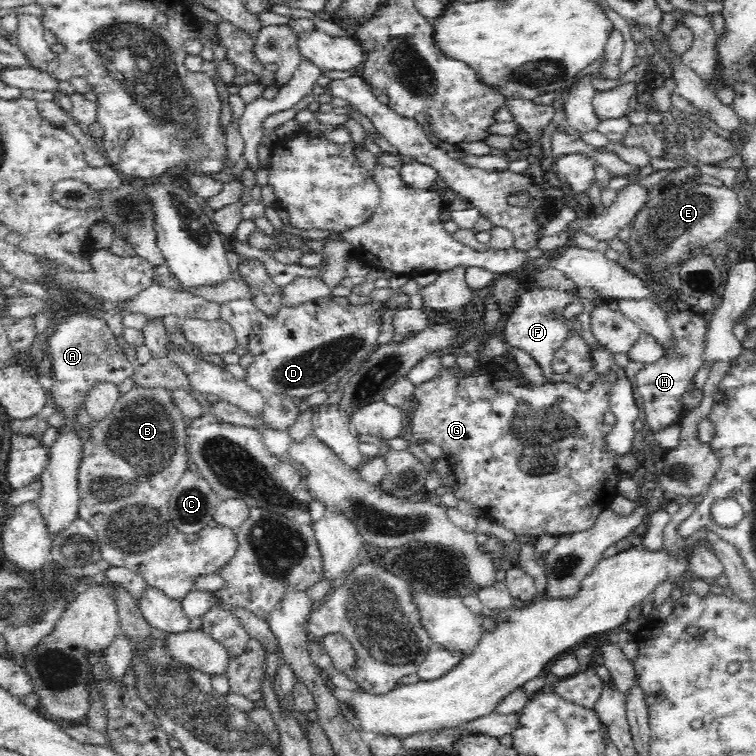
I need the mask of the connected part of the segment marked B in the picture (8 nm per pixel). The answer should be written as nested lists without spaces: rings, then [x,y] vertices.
[[[135,384],[135,386],[122,394],[118,401],[112,407],[112,410],[101,419],[93,419],[88,426],[84,426],[84,432],[86,436],[79,438],[81,440],[82,460],[80,460],[80,466],[78,466],[77,474],[77,506],[79,507],[79,516],[88,521],[97,536],[97,546],[102,553],[102,558],[109,562],[111,566],[120,566],[128,568],[128,570],[134,571],[137,575],[140,575],[148,585],[158,588],[171,598],[182,601],[185,596],[194,590],[194,584],[204,576],[218,573],[220,568],[226,566],[238,552],[240,543],[238,543],[238,537],[236,532],[226,528],[222,525],[217,527],[206,527],[200,532],[200,536],[197,538],[194,544],[188,544],[186,540],[186,534],[179,531],[174,523],[171,522],[168,516],[168,500],[174,490],[174,487],[178,483],[181,476],[188,470],[190,461],[187,456],[187,446],[185,440],[187,438],[187,427],[184,422],[185,416],[175,402],[175,390],[169,390],[168,388],[148,388],[142,384]]]

